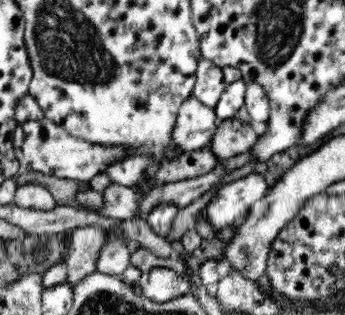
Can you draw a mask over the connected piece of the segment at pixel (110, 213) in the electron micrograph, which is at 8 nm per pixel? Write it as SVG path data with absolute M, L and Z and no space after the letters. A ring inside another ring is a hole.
M111 182L105 187L105 200L96 211L102 219L127 220L134 216L137 202L141 199L135 195L133 188L127 188Z

